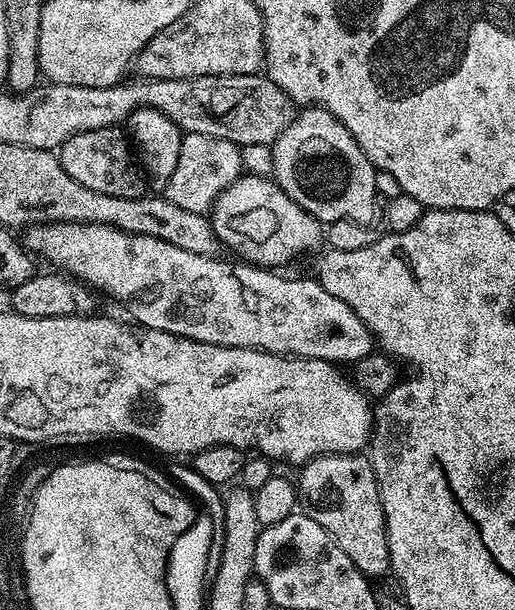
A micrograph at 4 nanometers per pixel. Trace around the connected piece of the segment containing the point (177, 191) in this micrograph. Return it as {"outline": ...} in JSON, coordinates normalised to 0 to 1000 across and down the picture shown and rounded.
{"outline":[[[357,218],[340,282],[317,307],[317,321],[350,341],[375,349],[400,349],[423,321],[472,282],[466,241],[423,225],[394,223],[390,218]]]}

